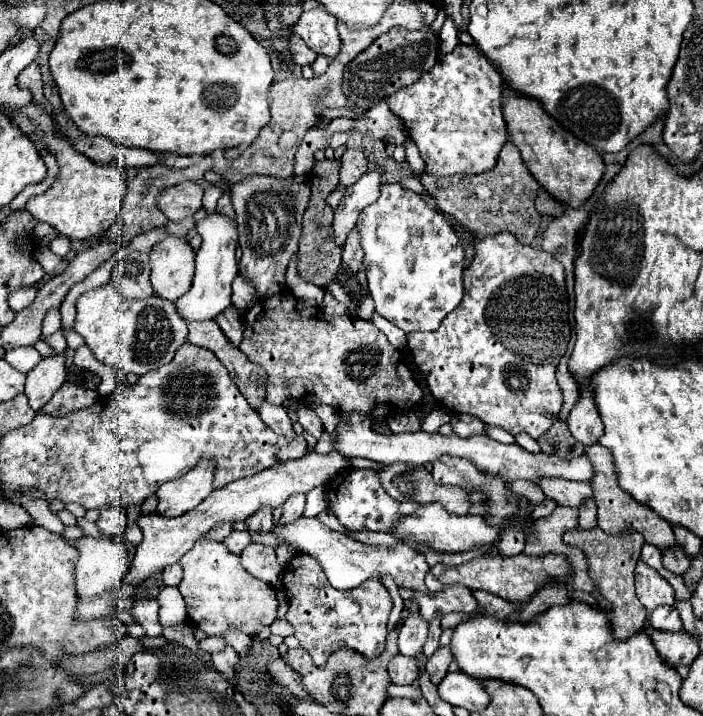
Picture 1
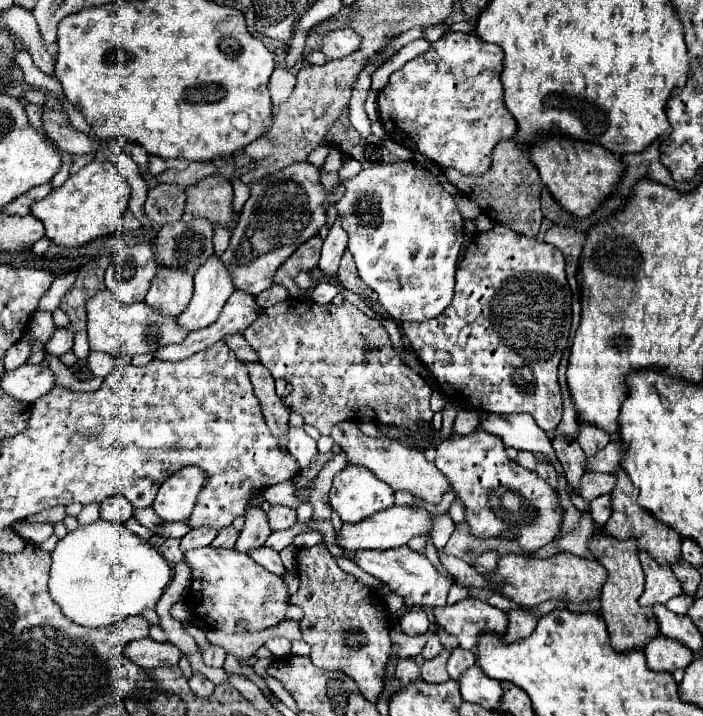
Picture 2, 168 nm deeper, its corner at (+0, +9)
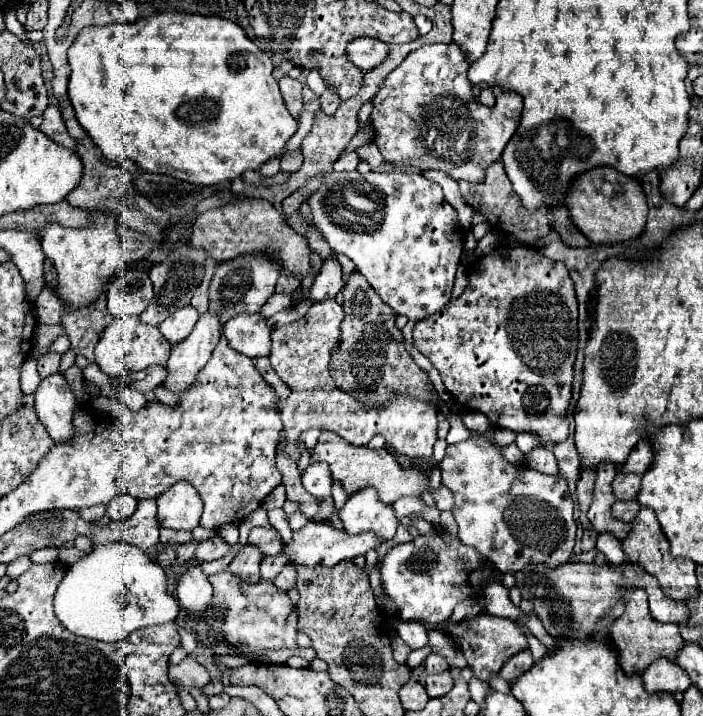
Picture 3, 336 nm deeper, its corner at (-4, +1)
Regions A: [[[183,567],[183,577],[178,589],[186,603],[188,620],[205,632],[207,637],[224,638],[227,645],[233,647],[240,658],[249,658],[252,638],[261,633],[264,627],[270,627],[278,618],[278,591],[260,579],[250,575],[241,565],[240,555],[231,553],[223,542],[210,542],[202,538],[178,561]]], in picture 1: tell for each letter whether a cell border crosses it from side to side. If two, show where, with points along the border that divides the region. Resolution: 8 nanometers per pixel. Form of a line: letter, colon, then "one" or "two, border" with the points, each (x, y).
A: two, border (225, 638), (233, 629), (238, 629), (251, 638)

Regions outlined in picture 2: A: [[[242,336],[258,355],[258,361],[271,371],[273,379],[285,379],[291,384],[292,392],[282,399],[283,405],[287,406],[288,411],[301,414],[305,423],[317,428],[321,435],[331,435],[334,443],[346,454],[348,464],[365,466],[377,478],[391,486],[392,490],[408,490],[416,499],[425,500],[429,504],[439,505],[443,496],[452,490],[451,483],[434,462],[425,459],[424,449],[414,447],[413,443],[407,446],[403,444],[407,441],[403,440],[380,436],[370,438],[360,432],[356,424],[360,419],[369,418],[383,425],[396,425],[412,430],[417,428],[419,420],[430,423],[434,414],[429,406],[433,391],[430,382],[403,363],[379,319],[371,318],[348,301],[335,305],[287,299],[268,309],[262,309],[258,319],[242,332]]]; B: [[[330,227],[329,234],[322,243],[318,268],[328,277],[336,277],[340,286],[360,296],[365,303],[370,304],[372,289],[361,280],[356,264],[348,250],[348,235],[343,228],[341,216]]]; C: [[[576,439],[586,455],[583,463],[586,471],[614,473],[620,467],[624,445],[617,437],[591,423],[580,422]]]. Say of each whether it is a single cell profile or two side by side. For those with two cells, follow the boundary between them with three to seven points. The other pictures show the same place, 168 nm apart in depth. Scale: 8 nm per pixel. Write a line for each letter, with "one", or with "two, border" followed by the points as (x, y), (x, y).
A: two, border (356, 421), (352, 419), (338, 421), (330, 429), (330, 434)
B: two, border (347, 249), (342, 253), (336, 269), (336, 276)
C: two, border (613, 436), (601, 449), (592, 456), (586, 457)

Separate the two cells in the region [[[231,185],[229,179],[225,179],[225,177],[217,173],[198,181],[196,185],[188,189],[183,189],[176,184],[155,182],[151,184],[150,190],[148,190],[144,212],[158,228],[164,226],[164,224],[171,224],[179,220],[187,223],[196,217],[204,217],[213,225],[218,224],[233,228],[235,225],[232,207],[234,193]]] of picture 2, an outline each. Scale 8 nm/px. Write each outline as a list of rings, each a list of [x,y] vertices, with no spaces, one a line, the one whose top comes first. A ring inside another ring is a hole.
[[[215,173],[213,176],[198,181],[196,185],[184,189],[186,201],[182,222],[189,222],[196,217],[204,217],[213,225],[233,228],[234,210],[233,188],[229,179]]]
[[[155,182],[151,184],[150,190],[148,190],[144,212],[159,228],[164,224],[181,220],[185,201],[186,194],[184,194],[184,189],[181,186]]]

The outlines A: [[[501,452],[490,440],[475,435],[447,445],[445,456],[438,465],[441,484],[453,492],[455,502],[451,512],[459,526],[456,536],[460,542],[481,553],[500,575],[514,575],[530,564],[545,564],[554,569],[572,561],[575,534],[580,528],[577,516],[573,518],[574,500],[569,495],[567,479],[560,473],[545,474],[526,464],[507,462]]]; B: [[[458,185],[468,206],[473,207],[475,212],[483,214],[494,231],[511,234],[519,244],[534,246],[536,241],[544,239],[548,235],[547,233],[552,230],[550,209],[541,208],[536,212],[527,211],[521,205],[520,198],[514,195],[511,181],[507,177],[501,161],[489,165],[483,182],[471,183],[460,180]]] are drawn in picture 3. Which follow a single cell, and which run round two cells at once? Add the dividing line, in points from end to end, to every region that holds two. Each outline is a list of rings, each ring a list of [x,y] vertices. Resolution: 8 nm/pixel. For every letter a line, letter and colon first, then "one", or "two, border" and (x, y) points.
A: one
B: one

